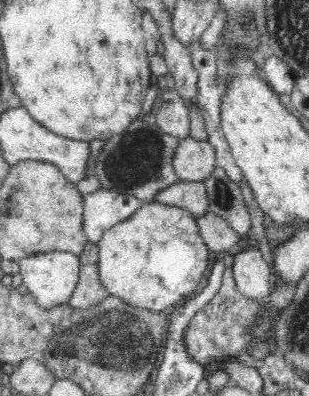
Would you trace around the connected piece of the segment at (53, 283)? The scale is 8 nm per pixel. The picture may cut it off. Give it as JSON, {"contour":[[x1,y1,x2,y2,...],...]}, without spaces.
{"contour":[[47,251,32,253,31,256,18,260,22,284,39,307,50,309,68,307,80,275,80,257,67,251]]}

